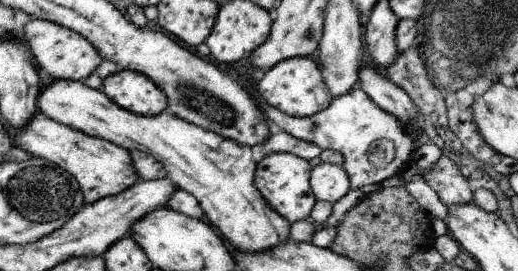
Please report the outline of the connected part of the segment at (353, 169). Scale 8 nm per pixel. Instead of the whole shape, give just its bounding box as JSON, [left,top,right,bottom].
[249,85,419,190]

